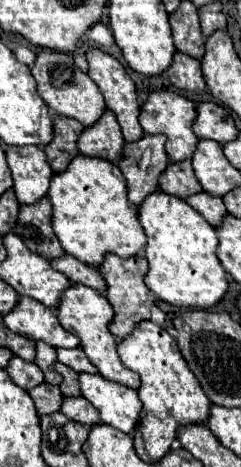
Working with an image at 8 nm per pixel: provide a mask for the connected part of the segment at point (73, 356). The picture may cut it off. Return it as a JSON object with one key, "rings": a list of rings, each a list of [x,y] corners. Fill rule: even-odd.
{"rings":[[[74,347],[74,349],[56,349],[56,355],[58,355],[58,361],[72,367],[74,371],[82,373],[98,373],[98,369],[90,363],[90,359],[86,357],[86,353],[80,349],[80,347]]]}

